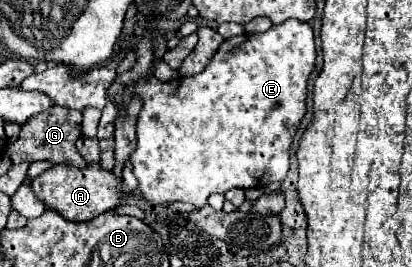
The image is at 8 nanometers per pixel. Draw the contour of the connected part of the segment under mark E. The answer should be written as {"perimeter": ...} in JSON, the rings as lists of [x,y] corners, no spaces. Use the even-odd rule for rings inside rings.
{"perimeter":[[[285,20],[283,24],[275,24],[273,28],[269,28],[267,32],[259,34],[259,36],[235,36],[227,42],[223,42],[223,46],[215,52],[215,56],[211,58],[211,62],[207,64],[207,68],[195,76],[187,76],[187,78],[175,78],[169,82],[159,82],[155,76],[147,76],[143,80],[137,80],[133,84],[127,84],[127,88],[123,90],[123,110],[125,106],[129,106],[129,102],[133,98],[139,98],[143,102],[141,112],[137,116],[137,148],[131,154],[131,164],[133,164],[133,174],[139,180],[139,192],[153,204],[163,204],[163,202],[189,202],[195,206],[205,206],[209,194],[213,192],[221,192],[225,194],[231,188],[261,188],[269,182],[283,182],[289,170],[289,148],[291,148],[291,140],[299,128],[299,122],[305,114],[305,98],[307,98],[307,78],[311,74],[315,66],[315,42],[313,42],[313,30],[307,22],[301,20]]]}

